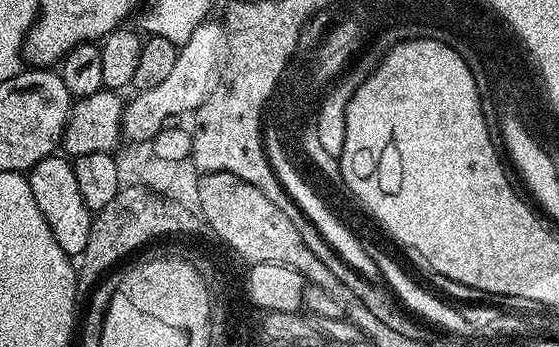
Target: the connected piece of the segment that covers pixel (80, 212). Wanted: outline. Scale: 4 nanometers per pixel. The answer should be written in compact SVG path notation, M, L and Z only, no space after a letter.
M59 153L45 157L31 167L27 183L33 189L33 201L37 201L37 209L41 209L41 217L45 217L57 245L61 245L61 249L69 256L82 255L85 245L89 245L93 213L85 205L85 197L81 197L74 162Z

